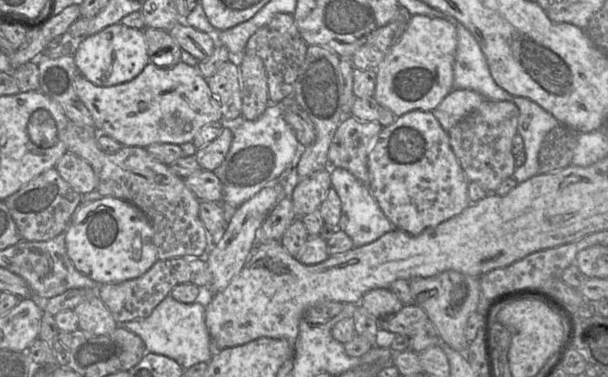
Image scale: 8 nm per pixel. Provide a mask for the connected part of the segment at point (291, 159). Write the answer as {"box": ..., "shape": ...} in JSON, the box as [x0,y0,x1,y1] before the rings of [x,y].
{"box":[213,97,304,223],"shape":[[[288,97],[269,105],[256,120],[247,120],[233,130],[231,147],[222,164],[213,172],[222,184],[222,201],[226,221],[229,223],[235,208],[260,192],[269,183],[278,182],[289,167],[296,167],[304,148],[284,119],[284,106],[295,103]]]}

